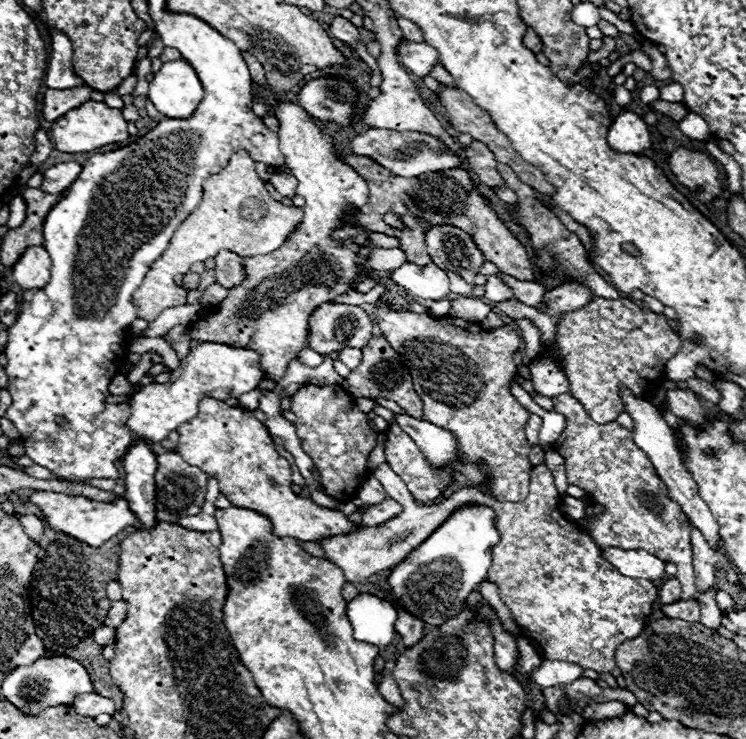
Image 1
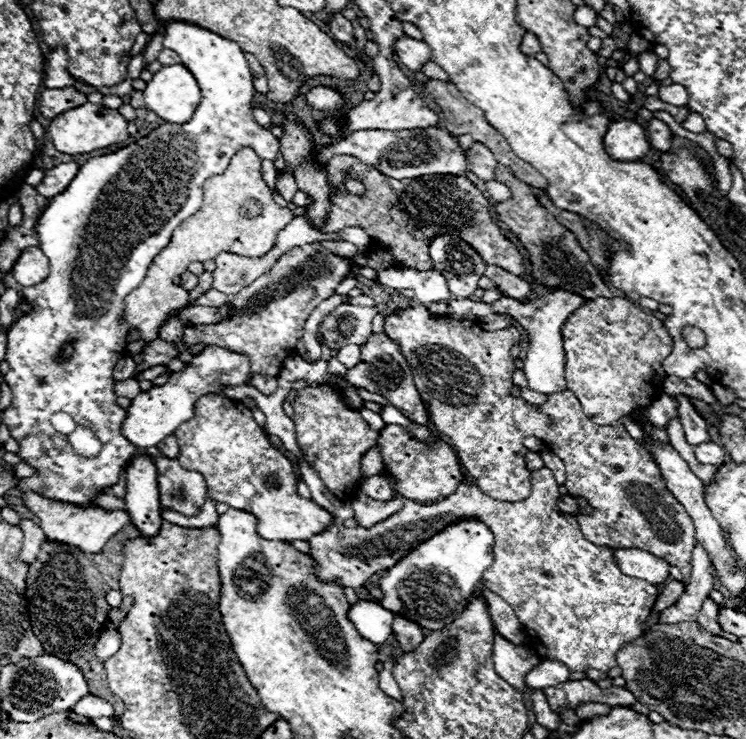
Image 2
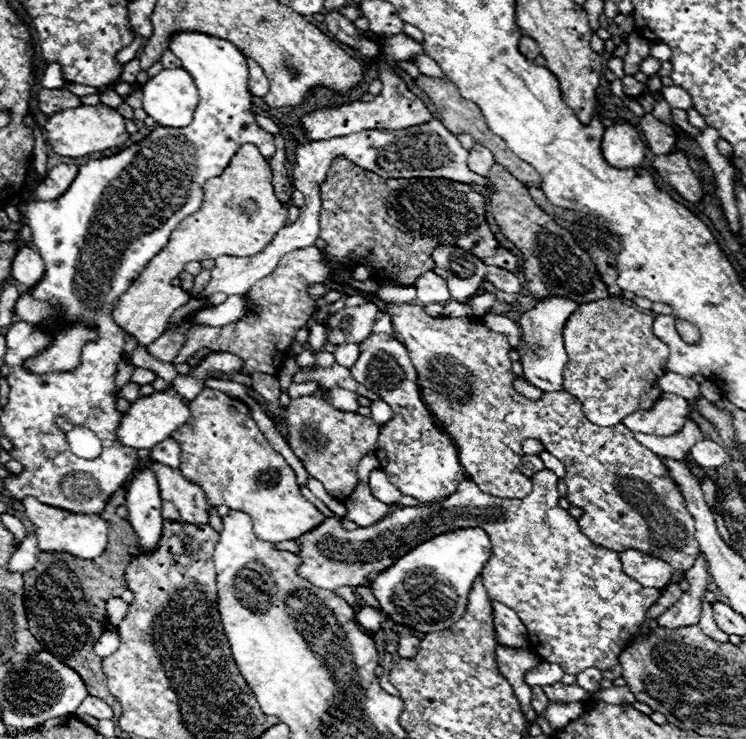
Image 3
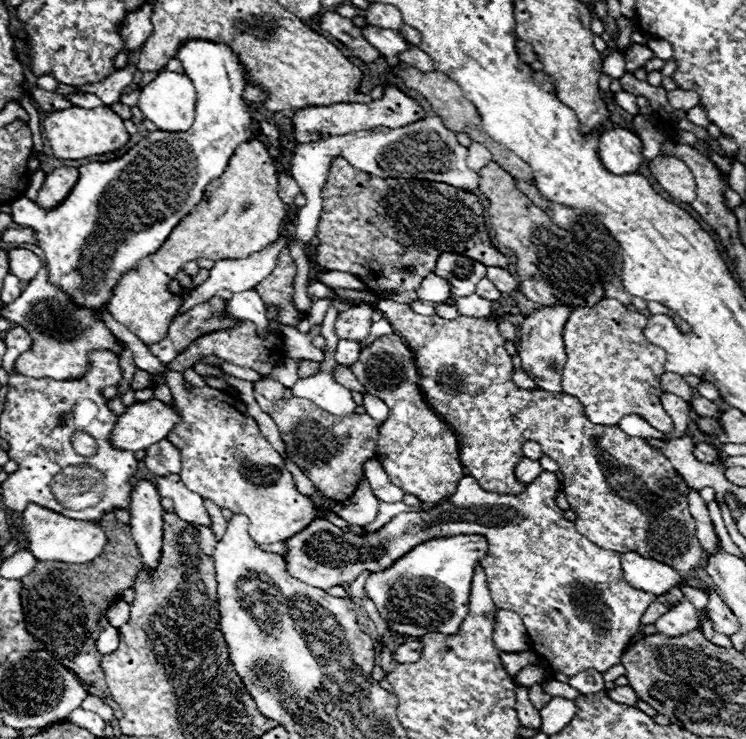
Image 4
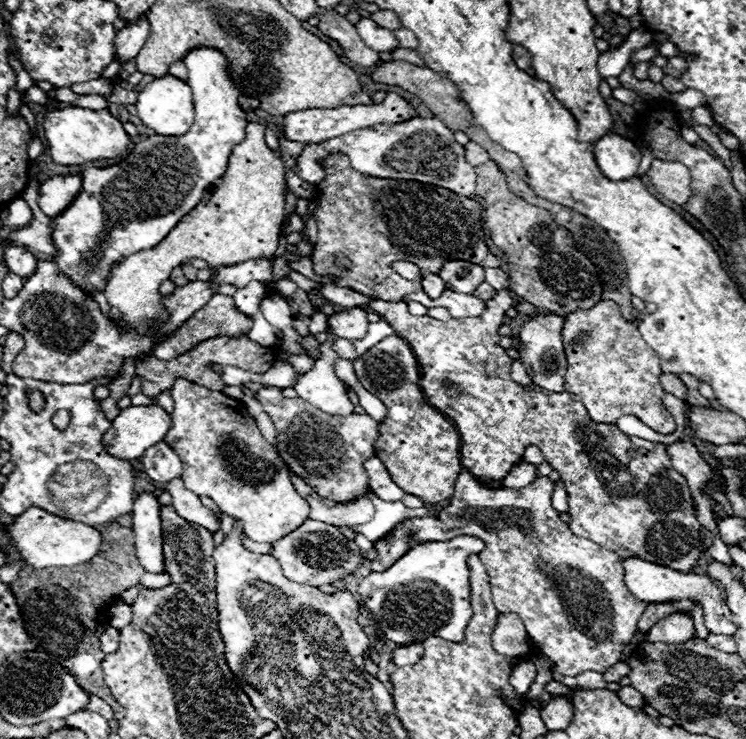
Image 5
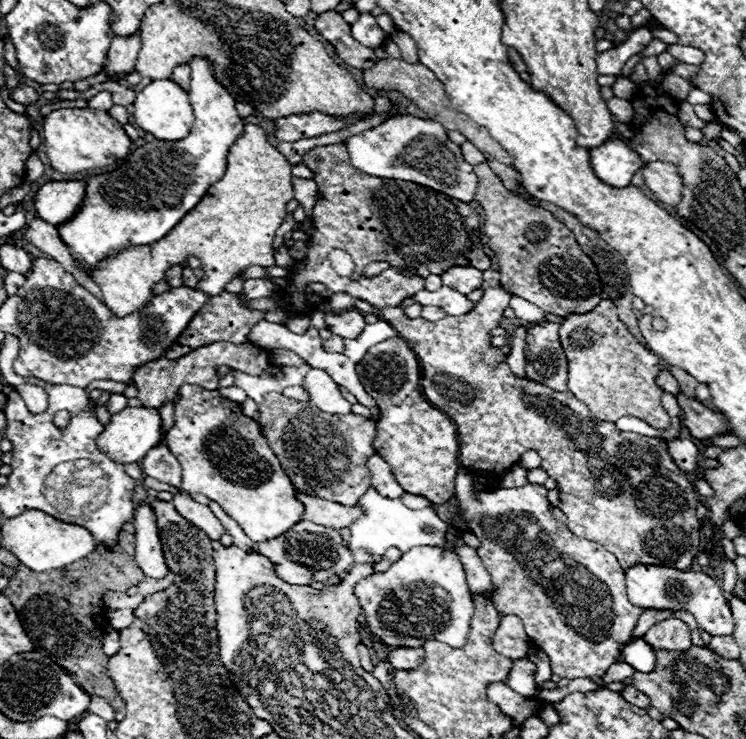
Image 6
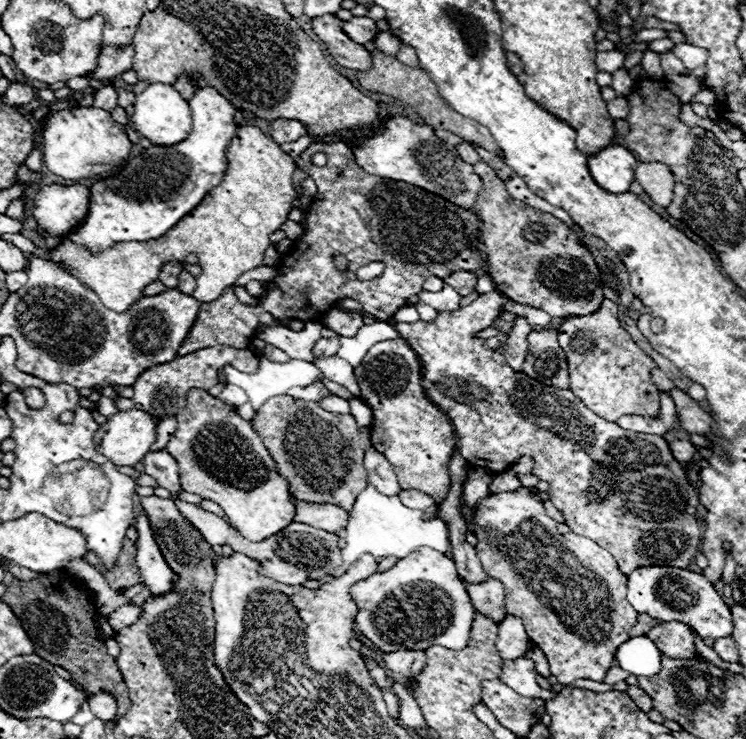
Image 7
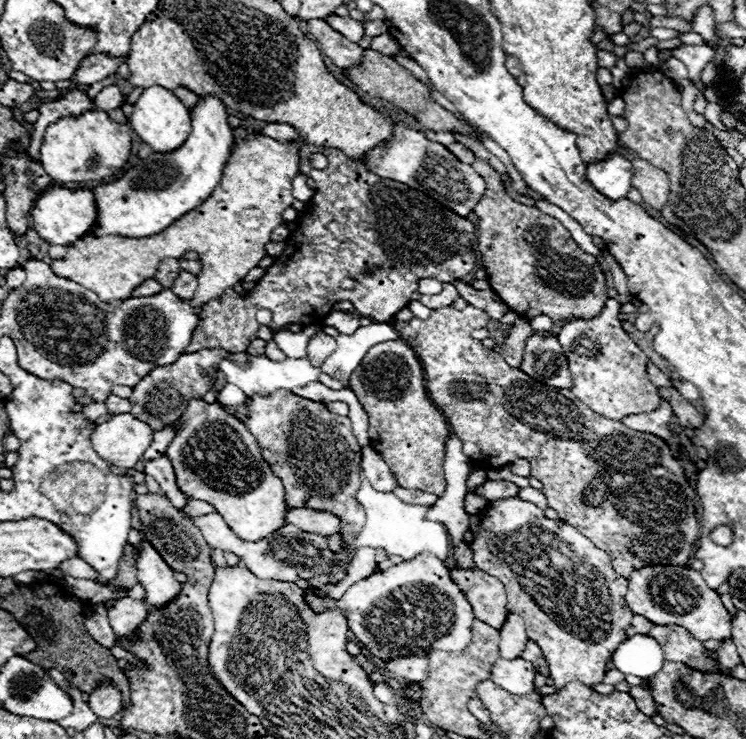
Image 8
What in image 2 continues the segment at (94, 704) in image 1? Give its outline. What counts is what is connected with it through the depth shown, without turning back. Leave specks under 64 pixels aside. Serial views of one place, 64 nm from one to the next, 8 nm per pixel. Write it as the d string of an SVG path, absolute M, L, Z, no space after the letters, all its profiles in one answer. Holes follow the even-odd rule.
M84 696L76 706L74 706L74 712L80 714L80 716L86 716L90 720L94 718L100 718L100 716L108 716L112 718L114 716L114 708L110 702L106 702L104 698L98 698L98 696Z

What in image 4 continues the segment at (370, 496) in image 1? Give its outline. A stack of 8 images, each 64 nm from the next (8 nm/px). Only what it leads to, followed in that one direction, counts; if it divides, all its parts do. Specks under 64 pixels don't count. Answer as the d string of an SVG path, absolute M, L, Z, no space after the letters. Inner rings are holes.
M372 458L372 460L368 460L368 462L364 464L364 472L366 472L366 478L368 478L368 482L370 482L370 488L372 488L372 492L374 492L374 496L376 496L378 500L382 500L382 502L402 500L404 492L390 482L388 474L384 472L382 464L380 464L376 458Z

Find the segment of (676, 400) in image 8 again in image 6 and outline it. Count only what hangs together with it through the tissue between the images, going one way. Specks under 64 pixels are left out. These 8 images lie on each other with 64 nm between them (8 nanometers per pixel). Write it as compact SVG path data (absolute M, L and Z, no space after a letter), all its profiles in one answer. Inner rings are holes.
M682 392L676 394L676 400L682 410L682 416L680 416L682 426L686 426L694 438L712 438L712 436L730 432L726 426L726 420L720 414L702 406L698 400L686 398Z

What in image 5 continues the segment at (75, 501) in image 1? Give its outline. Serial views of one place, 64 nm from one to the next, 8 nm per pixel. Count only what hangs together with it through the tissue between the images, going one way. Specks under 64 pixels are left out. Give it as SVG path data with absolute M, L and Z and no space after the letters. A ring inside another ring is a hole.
M28 508L22 512L8 528L12 546L20 552L20 556L32 566L32 568L62 568L62 566L74 566L80 562L88 562L92 556L98 554L100 544L102 544L102 534L96 532L94 528L74 522L74 520L64 520L54 514L44 512L42 508Z

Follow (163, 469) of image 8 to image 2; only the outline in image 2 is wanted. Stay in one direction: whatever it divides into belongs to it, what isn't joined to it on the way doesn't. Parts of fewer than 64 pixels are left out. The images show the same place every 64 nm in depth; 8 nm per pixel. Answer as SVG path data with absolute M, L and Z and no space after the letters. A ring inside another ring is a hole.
M168 436L168 440L164 440L164 444L158 444L158 450L162 452L162 456L166 458L178 458L178 444L174 436Z

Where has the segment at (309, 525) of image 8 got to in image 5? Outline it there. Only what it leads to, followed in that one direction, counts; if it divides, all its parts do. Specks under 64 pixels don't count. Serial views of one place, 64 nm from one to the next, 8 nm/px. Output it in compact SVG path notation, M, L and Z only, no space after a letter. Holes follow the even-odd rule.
M292 476L292 484L296 488L296 492L308 500L310 504L310 518L312 520L320 520L326 524L332 524L336 528L344 528L344 526L356 526L356 524L364 524L370 521L374 515L374 507L370 500L360 498L356 502L332 502L326 498L320 498L308 484L304 484L298 476Z

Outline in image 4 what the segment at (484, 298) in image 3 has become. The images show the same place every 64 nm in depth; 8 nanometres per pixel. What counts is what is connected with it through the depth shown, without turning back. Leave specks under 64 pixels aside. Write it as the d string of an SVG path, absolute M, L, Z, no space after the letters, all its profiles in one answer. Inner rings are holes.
M476 294L472 296L450 296L448 298L448 304L456 306L456 310L462 314L462 316L470 316L470 318L482 318L482 316L488 316L490 314L490 300L484 300Z

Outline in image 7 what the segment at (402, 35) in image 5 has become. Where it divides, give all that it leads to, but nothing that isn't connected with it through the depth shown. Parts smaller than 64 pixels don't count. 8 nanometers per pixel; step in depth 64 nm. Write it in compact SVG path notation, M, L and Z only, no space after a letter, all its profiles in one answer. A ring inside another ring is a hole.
M400 44L400 52L396 54L396 58L398 58L402 64L410 66L410 68L420 68L414 48L410 48L410 46L406 46L406 44Z

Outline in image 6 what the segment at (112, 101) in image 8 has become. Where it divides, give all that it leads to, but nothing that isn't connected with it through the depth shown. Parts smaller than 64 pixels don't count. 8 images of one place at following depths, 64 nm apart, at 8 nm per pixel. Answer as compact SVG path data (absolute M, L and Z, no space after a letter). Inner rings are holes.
M100 90L98 94L94 94L88 102L90 108L96 108L96 110L110 110L114 106L112 102L112 94L108 90Z

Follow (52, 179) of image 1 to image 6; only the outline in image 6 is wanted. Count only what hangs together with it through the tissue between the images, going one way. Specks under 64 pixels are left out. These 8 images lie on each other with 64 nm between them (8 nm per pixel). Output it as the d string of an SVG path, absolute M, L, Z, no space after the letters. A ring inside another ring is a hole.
M80 180L46 182L34 196L34 208L44 222L58 228L80 210L84 196L86 184Z

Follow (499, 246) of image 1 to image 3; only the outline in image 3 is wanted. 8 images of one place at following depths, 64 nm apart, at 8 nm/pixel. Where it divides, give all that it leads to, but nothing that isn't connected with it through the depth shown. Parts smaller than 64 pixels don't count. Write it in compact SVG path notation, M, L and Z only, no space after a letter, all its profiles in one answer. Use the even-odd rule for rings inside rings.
M344 158L332 160L328 178L322 184L320 238L326 242L324 256L332 264L342 268L354 268L362 264L370 270L374 280L392 278L404 288L414 286L418 276L434 270L434 248L448 244L470 250L488 266L500 266L510 272L518 270L518 258L494 240L494 234L486 222L486 200L482 194L474 192L472 186L450 180L384 180Z

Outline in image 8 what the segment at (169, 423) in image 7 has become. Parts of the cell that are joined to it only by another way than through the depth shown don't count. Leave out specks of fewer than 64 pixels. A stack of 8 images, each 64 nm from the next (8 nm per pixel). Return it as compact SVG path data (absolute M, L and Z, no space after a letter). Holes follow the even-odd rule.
M172 426L164 428L162 432L156 432L154 438L152 438L152 444L148 446L148 452L144 452L144 456L142 456L142 462L144 462L144 460L160 458L160 456L166 452L168 444L172 442L172 438L174 438L174 430L172 430Z

